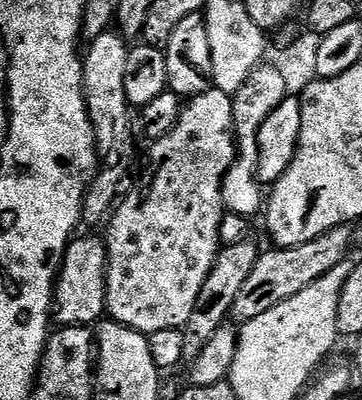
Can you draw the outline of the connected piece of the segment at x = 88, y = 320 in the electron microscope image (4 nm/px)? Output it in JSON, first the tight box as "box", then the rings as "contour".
{"box":[51,234,107,327],"contour":[[[102,234],[72,238],[63,254],[63,264],[55,279],[51,318],[59,327],[91,327],[107,310],[107,241]]]}

